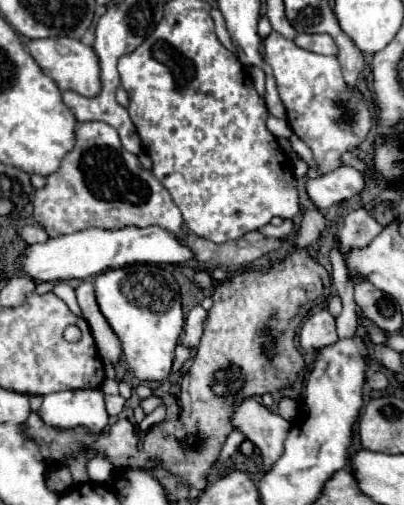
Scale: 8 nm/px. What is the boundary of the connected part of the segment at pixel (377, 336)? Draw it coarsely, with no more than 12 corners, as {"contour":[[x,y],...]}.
{"contour":[[364,319],[368,339],[372,343],[386,343],[386,333],[372,321]]}

